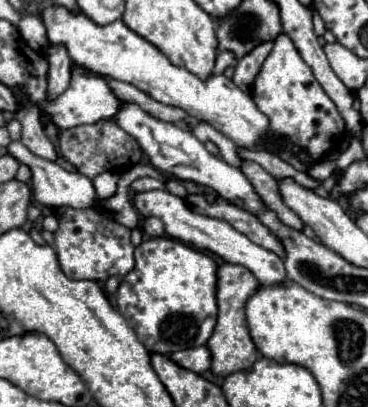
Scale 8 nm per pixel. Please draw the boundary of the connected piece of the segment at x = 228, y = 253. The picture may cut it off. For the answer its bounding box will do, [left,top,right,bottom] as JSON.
[134,189,286,287]

